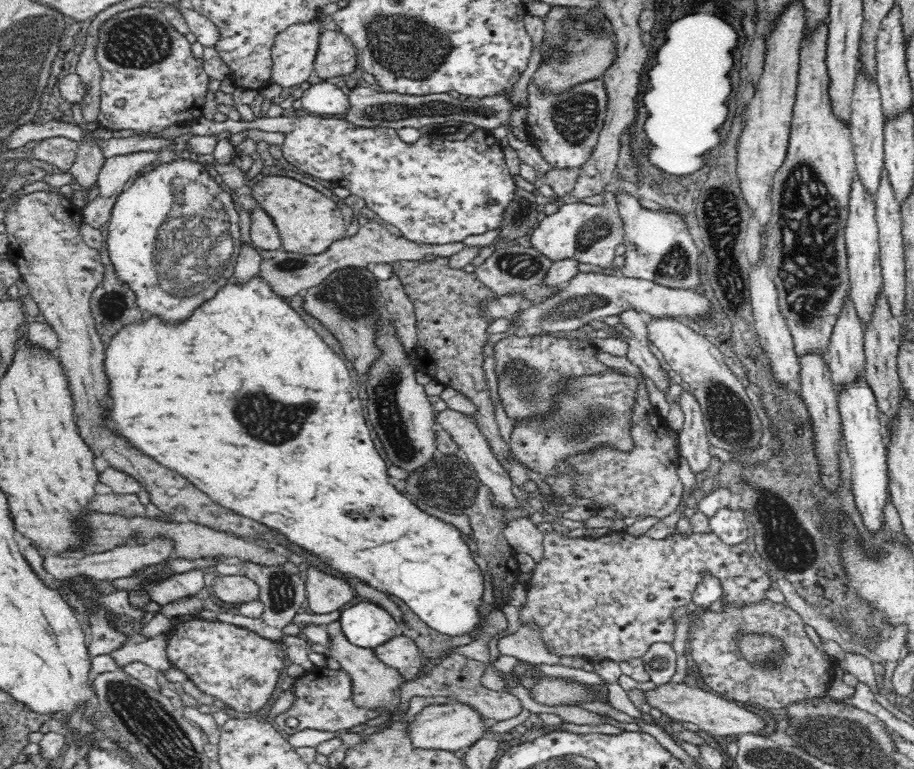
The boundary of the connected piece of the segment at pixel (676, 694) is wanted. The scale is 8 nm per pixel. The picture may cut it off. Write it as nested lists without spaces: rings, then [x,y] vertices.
[[[668,683],[658,686],[657,690],[650,691],[650,703],[652,703],[652,707],[660,709],[659,713],[666,713],[676,722],[692,722],[704,732],[714,736],[757,736],[758,732],[768,728],[768,720],[758,714],[756,715],[751,708],[749,710],[740,708],[731,700],[718,697],[714,693],[704,690],[694,690],[683,683],[679,685]]]

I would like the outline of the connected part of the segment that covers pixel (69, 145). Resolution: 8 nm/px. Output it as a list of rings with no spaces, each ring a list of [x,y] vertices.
[[[66,136],[43,139],[33,149],[34,158],[56,165],[62,171],[68,171],[75,163],[79,142]]]

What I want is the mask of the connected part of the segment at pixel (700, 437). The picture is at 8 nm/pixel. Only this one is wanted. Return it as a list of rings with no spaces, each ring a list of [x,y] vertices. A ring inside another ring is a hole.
[[[687,387],[680,397],[685,421],[677,438],[679,453],[686,458],[690,470],[700,481],[710,466],[710,458],[714,455],[715,449],[707,437],[704,415],[698,401]]]

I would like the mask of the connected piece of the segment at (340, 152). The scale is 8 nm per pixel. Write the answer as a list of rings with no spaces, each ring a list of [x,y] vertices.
[[[305,111],[297,112],[295,115],[290,117],[262,116],[252,122],[244,122],[242,120],[233,121],[230,119],[226,119],[223,122],[217,122],[214,121],[214,119],[208,120],[203,116],[199,116],[194,121],[191,121],[190,124],[192,134],[199,134],[200,136],[214,136],[216,134],[220,134],[220,132],[236,133],[249,128],[258,128],[266,132],[281,132],[285,135],[285,141],[283,142],[283,156],[290,164],[299,168],[300,172],[307,176],[329,180],[334,184],[334,186],[343,186],[348,189],[352,195],[359,196],[364,199],[367,207],[374,213],[378,214],[382,219],[384,219],[384,221],[398,228],[404,238],[408,239],[410,242],[418,243],[420,245],[443,245],[448,243],[463,242],[463,240],[466,240],[468,236],[478,236],[488,231],[495,230],[504,224],[504,220],[506,220],[506,213],[508,213],[508,210],[512,208],[512,204],[516,202],[516,192],[518,192],[517,184],[515,183],[515,177],[510,175],[510,172],[508,171],[506,158],[504,157],[504,152],[502,151],[505,142],[498,140],[490,129],[475,129],[468,138],[465,138],[459,144],[456,144],[455,142],[450,142],[450,140],[444,142],[444,140],[432,140],[427,137],[419,137],[419,139],[414,143],[406,143],[400,139],[395,128],[358,128],[338,117],[323,118],[319,115],[312,115],[311,113]]]

